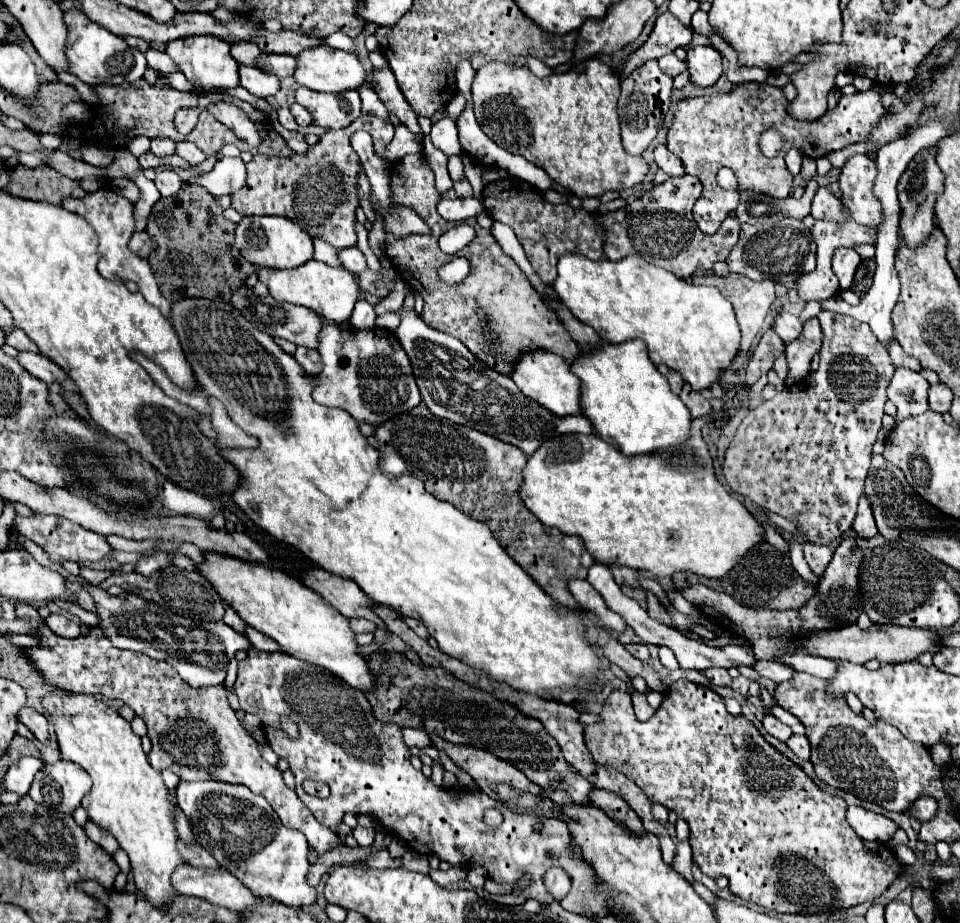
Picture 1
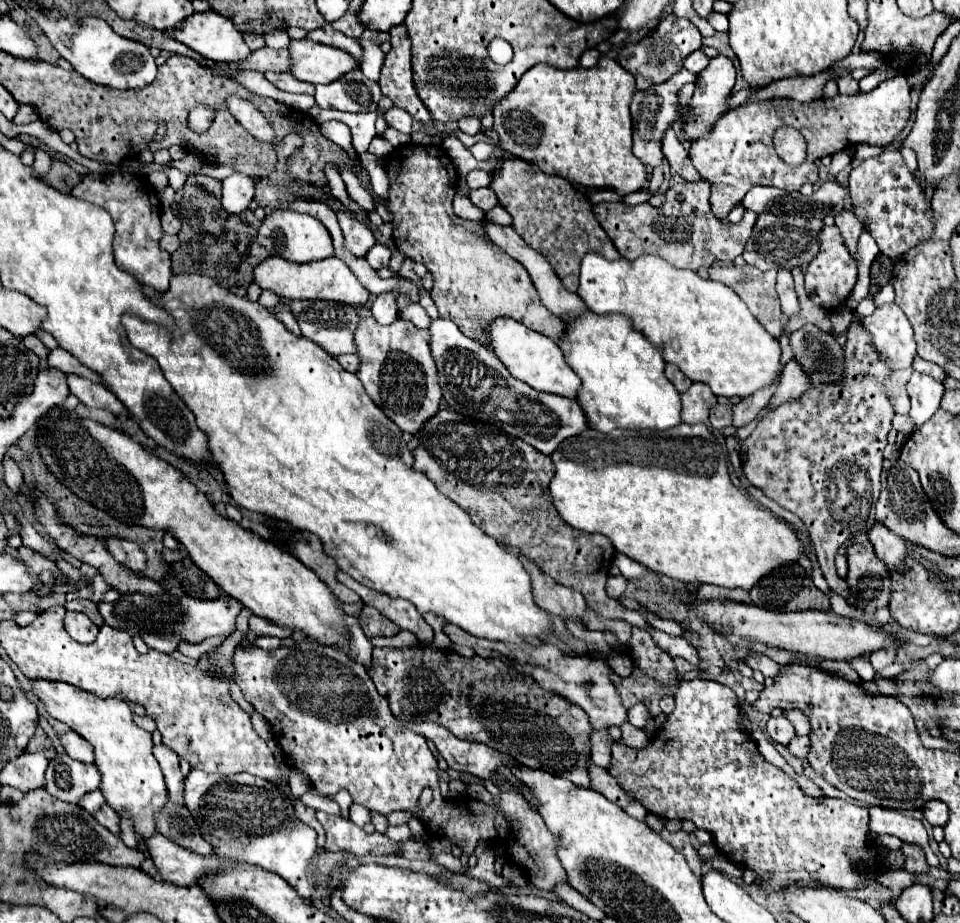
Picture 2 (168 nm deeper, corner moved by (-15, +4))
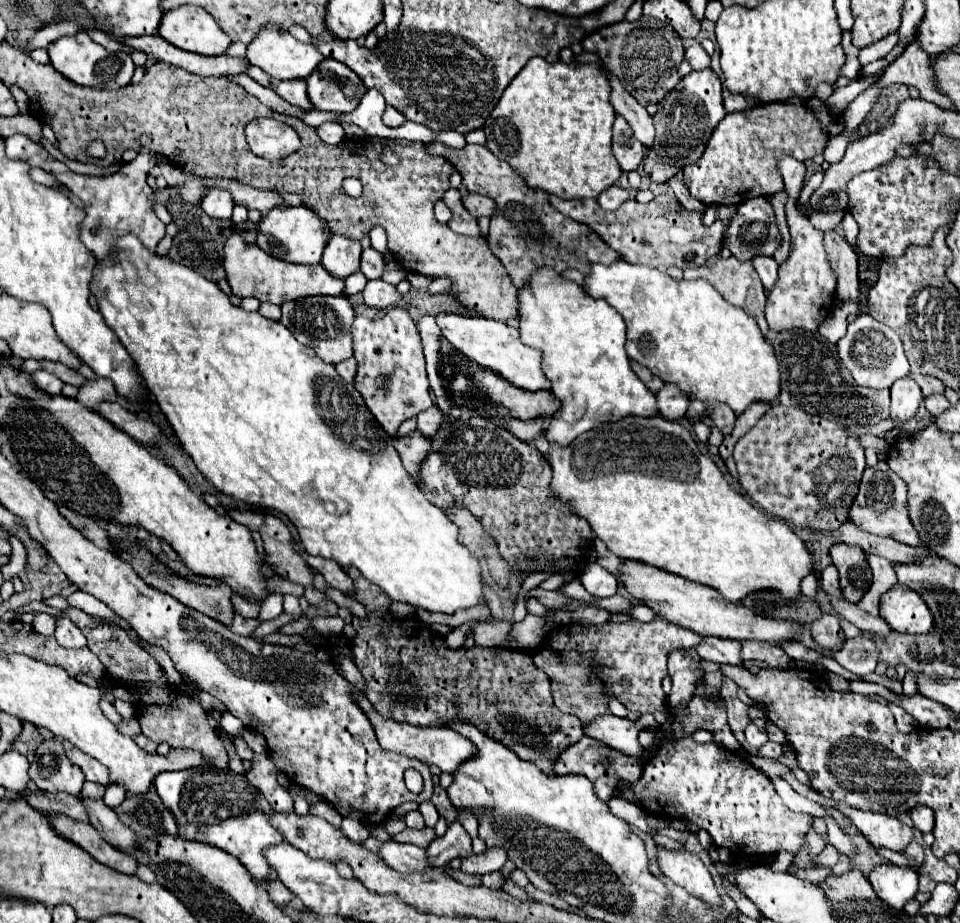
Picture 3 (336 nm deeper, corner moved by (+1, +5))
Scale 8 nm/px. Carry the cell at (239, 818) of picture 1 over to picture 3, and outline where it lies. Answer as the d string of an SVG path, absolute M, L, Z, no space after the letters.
M194 767L184 771L166 771L154 779L156 793L174 815L178 837L208 843L234 855L256 879L268 881L272 867L264 851L284 841L282 833L270 823L274 809L266 797L244 777L234 771L214 767Z

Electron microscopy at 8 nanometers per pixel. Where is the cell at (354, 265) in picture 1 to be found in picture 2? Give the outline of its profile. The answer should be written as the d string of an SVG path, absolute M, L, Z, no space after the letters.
M374 244L374 246L370 248L366 260L368 260L368 264L370 264L374 270L380 270L380 268L386 268L386 266L388 266L390 256L392 256L392 252L390 252L386 246Z

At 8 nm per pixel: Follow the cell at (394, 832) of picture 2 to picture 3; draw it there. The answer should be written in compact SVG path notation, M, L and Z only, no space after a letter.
M406 827L406 829L400 831L398 835L394 835L392 839L398 841L398 843L412 843L412 845L416 845L416 847L428 847L430 841L436 839L436 833L434 833L434 829L430 829L430 827L424 827L424 829L408 829L408 827Z

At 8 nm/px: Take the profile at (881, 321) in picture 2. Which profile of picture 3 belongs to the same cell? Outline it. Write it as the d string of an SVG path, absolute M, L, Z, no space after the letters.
M858 317L848 325L848 333L838 341L838 355L856 379L856 383L864 387L892 387L896 379L902 379L910 373L910 365L902 349L902 339L896 335L896 331L892 331L892 327L872 317Z

